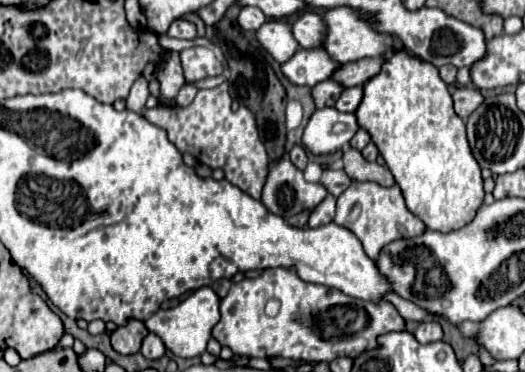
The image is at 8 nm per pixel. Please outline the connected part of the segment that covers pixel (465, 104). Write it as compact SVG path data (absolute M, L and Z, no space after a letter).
M466 86L452 88L452 98L454 98L454 110L462 120L466 120L484 100L476 88L466 88Z

